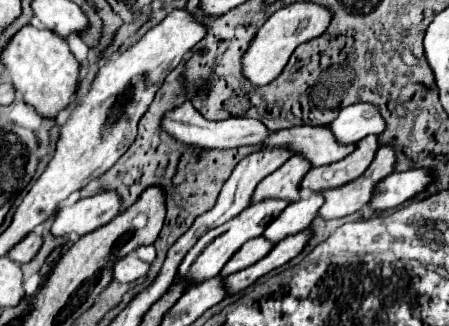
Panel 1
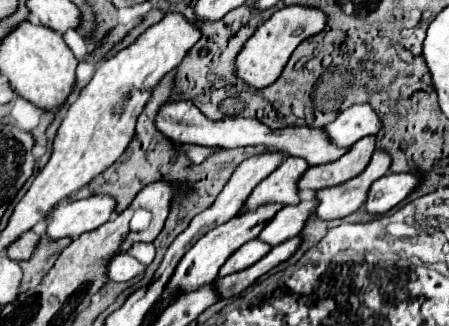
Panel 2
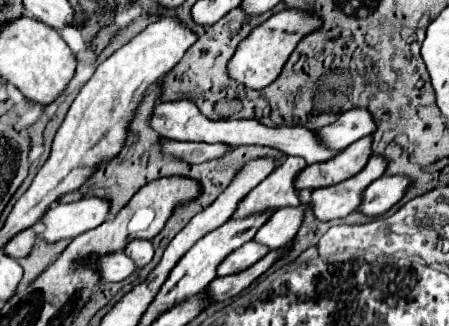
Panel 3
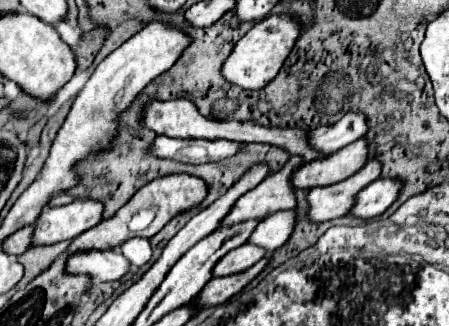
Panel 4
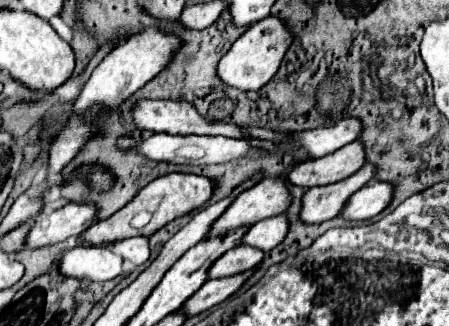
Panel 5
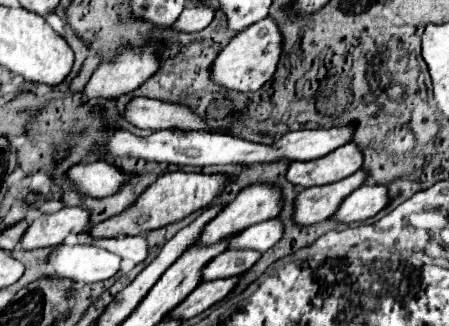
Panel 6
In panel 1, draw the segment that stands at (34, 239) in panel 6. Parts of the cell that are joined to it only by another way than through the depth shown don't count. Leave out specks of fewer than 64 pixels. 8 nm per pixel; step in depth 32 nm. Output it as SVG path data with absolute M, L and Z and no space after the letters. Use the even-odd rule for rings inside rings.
M102 192L90 198L80 198L72 206L60 206L60 210L56 212L56 220L52 224L52 232L56 236L68 234L72 238L80 238L108 224L120 212L122 198L116 192Z

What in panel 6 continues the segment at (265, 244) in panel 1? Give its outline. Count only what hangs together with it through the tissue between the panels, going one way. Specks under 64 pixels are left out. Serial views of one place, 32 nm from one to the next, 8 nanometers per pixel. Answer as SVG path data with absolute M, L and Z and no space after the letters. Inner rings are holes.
M228 250L222 252L208 268L204 268L204 280L218 280L218 278L228 278L228 276L240 276L246 270L250 270L258 260L260 252L254 250Z

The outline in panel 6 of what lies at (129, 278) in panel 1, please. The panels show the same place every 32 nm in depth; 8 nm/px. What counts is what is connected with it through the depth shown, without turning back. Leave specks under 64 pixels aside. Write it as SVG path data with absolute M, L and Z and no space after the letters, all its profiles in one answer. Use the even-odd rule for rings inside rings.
M58 246L50 256L48 264L54 276L76 280L76 284L90 284L102 282L118 274L120 270L120 256L98 248L98 246Z

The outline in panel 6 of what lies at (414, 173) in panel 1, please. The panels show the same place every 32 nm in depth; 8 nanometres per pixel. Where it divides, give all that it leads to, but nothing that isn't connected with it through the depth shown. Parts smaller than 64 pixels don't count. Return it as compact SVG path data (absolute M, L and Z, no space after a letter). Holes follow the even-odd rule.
M382 184L376 186L360 186L344 204L340 206L340 212L336 212L334 220L342 222L360 222L366 218L376 216L384 206L388 204L388 188Z

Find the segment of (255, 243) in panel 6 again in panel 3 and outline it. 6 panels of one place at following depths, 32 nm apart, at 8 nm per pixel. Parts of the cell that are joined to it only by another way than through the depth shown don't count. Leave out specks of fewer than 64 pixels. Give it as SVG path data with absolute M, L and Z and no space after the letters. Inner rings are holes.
M304 204L296 208L276 210L274 216L260 228L260 232L256 232L254 240L260 244L266 244L268 248L280 248L282 244L290 242L296 236L304 220L304 210L306 210Z

